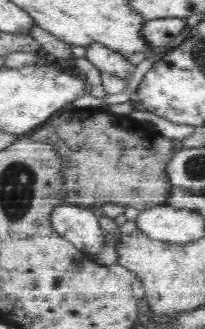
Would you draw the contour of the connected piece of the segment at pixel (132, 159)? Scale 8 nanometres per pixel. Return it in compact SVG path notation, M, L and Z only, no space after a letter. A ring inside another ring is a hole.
M68 108L59 115L50 117L45 124L29 133L29 136L36 141L51 142L59 146L61 154L67 158L65 176L67 176L69 193L65 204L85 208L99 208L99 205L107 200L121 203L124 207L135 207L138 211L167 203L171 195L171 187L175 185L171 182L166 167L173 154L183 148L182 140L164 137L154 127L135 121L129 115L91 109Z

